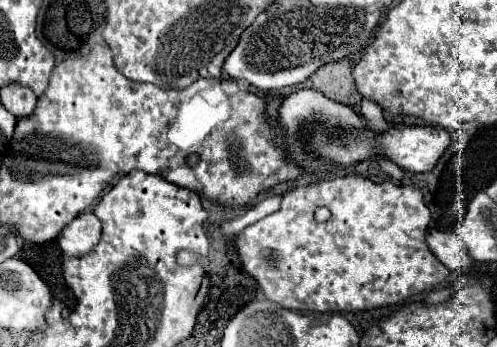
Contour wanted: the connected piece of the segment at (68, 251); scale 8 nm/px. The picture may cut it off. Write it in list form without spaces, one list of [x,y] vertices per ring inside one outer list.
[[[85,211],[61,231],[57,243],[67,257],[83,257],[99,243],[99,237],[101,221],[91,211]]]

